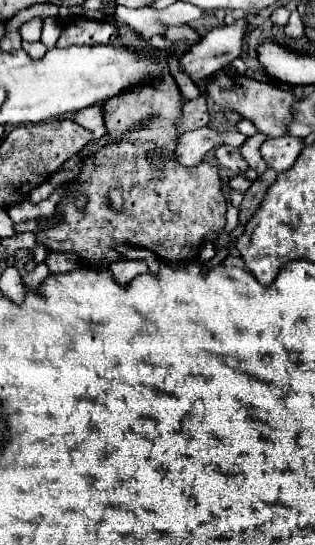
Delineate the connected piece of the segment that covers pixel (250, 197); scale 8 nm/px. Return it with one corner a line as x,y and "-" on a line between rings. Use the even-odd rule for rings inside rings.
267,168
261,176
257,176
257,180
245,192
245,198
243,198
241,206
239,206
239,222
241,224
245,224
257,212
257,208
259,208
263,196
265,196
265,192
267,192
267,188
275,182
275,178
277,178
277,172
271,170
271,168

